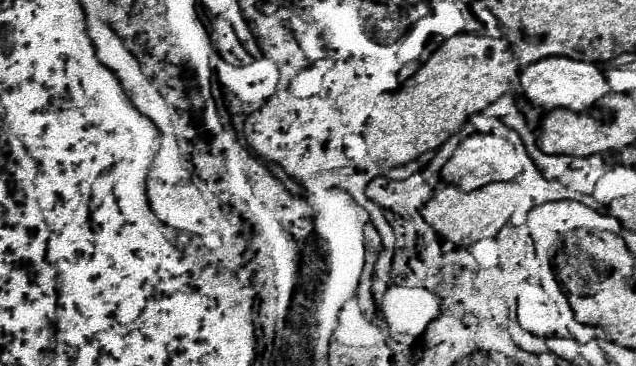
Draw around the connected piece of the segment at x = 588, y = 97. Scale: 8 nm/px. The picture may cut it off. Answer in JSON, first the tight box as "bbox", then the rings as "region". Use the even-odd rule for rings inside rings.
{"bbox":[521,57,611,112],"region":[[[543,57],[531,65],[527,65],[521,73],[521,83],[525,95],[541,107],[569,107],[575,112],[591,109],[599,97],[611,91],[611,85],[603,71],[587,61],[575,61],[569,57]]]}

